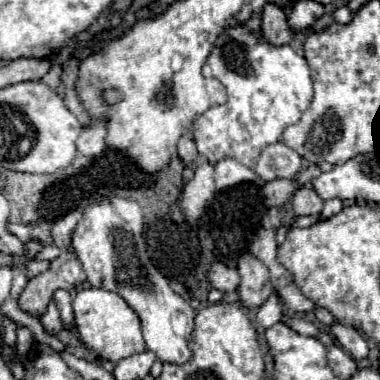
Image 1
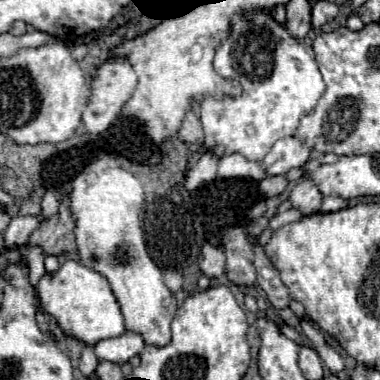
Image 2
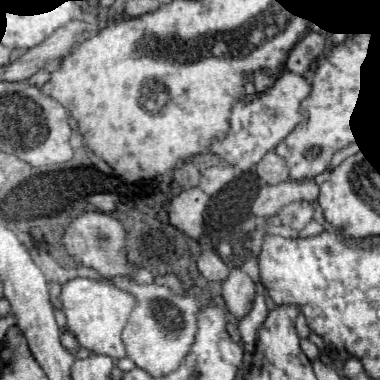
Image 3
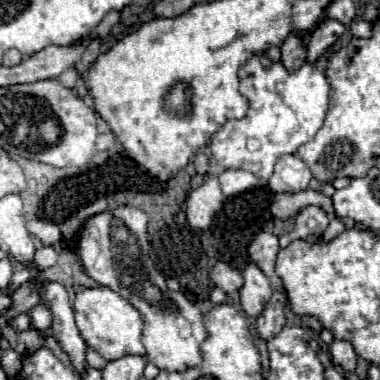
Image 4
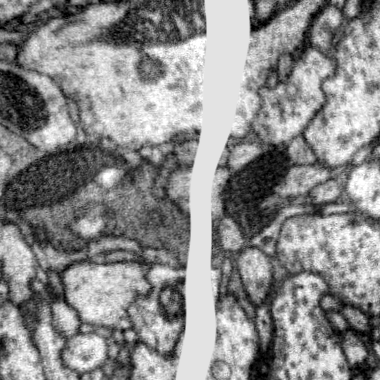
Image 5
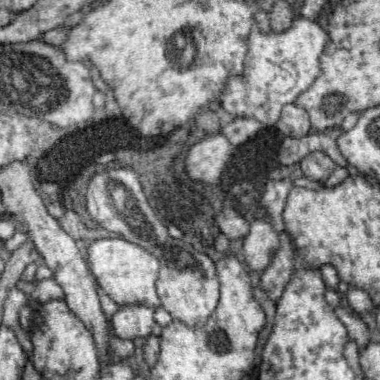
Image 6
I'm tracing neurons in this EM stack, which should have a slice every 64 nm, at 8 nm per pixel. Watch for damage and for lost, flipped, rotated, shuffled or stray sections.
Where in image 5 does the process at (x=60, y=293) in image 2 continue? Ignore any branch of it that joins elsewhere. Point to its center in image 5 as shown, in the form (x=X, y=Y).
(x=102, y=291)

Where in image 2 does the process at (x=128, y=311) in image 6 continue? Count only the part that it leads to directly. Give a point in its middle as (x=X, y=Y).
(x=120, y=350)

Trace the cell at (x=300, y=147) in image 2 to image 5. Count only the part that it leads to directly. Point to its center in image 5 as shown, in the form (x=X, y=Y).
(x=298, y=151)

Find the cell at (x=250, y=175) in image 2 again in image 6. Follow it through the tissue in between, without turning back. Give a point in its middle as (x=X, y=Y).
(x=241, y=130)

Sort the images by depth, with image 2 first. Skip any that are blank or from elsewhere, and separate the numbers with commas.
2, 1, 4, 6, 3, 5

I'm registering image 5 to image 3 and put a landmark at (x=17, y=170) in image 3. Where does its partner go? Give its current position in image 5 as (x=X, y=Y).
(x=23, y=155)

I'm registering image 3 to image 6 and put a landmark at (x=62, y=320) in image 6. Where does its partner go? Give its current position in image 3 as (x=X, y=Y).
(x=28, y=365)

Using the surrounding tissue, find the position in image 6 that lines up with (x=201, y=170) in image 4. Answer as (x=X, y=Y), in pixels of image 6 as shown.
(x=203, y=121)

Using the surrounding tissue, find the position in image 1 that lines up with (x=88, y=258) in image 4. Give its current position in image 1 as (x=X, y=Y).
(x=86, y=257)

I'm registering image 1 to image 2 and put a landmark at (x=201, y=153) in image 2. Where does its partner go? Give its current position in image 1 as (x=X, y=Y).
(x=195, y=166)

